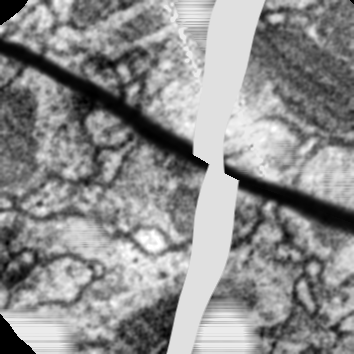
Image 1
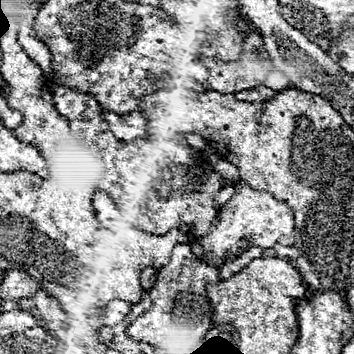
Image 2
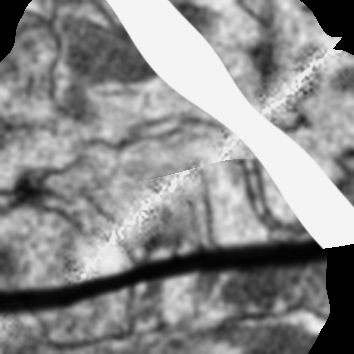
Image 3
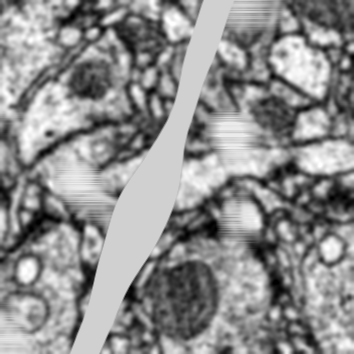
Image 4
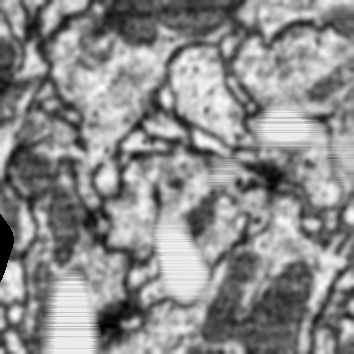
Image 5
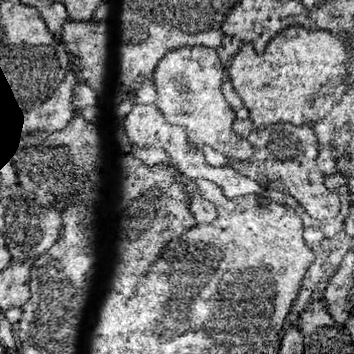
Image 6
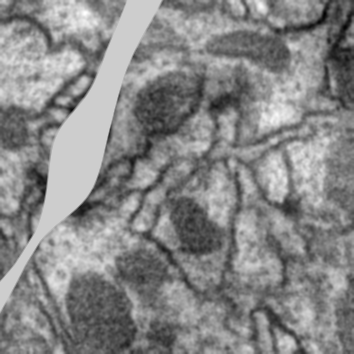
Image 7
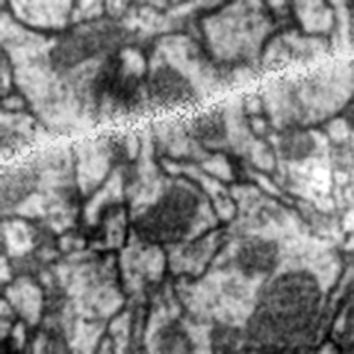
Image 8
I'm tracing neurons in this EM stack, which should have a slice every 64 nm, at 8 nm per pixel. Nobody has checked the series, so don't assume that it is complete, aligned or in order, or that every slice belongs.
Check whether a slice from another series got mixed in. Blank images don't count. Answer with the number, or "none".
4

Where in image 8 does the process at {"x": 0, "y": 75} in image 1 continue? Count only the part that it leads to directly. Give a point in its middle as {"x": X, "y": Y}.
{"x": 25, "y": 295}

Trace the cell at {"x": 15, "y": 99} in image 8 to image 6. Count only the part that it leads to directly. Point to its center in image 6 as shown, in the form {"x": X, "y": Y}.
{"x": 85, "y": 96}

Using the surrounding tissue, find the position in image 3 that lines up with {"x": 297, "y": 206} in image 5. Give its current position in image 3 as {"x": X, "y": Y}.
{"x": 255, "y": 21}

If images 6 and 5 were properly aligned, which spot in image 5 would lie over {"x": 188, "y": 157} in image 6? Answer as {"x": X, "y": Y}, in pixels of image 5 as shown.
{"x": 202, "y": 152}

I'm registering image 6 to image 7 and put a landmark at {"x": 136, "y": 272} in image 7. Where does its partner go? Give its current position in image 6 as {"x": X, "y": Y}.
{"x": 201, "y": 265}

